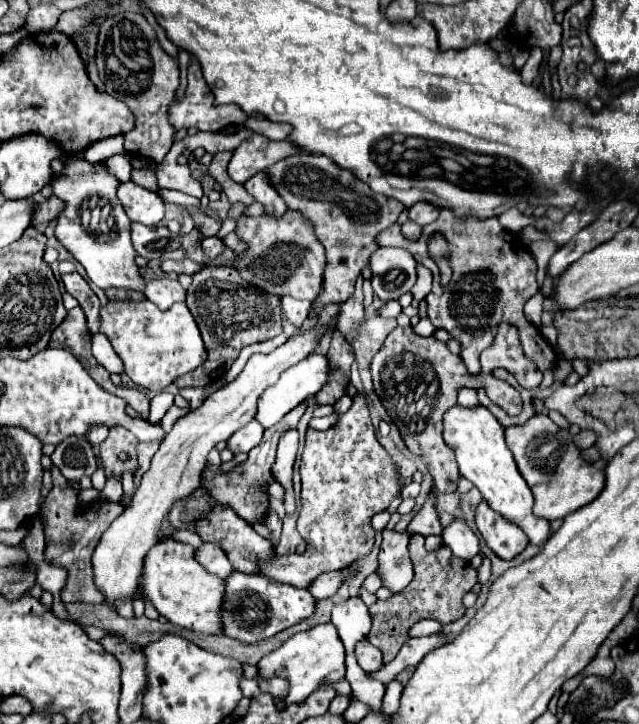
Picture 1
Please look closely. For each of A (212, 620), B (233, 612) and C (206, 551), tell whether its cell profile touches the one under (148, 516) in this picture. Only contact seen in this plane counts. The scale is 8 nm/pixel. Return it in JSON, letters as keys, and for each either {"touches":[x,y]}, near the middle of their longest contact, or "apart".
{"A":{"touches":[146,554]},"B":"apart","C":"apart"}

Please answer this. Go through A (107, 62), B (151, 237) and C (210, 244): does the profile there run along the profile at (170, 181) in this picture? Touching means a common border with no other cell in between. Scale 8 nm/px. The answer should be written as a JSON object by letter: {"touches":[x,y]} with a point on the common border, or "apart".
{"A":{"touches":[166,155]},"B":"apart","C":"apart"}

